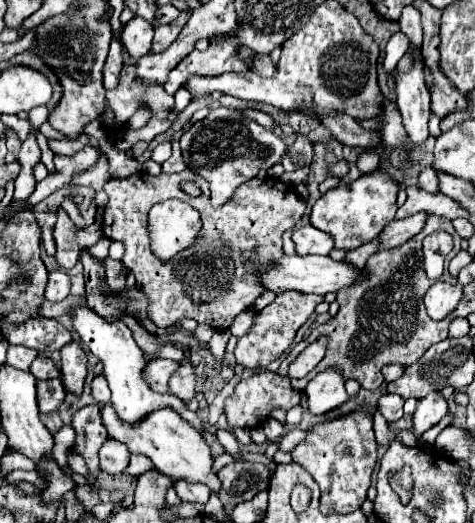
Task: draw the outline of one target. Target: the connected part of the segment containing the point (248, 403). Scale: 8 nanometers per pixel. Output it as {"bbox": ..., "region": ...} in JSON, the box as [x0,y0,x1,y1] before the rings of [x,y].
{"bbox":[224,371,302,429],"region":[[[258,371],[248,379],[242,379],[236,387],[234,387],[234,395],[230,399],[226,399],[226,407],[224,413],[228,417],[228,425],[232,429],[236,427],[246,427],[246,429],[256,429],[260,427],[274,409],[292,409],[302,401],[302,391],[296,391],[290,385],[290,379],[280,377],[274,371]]]}

